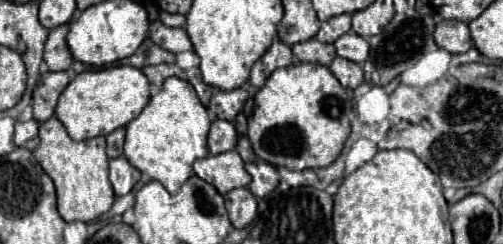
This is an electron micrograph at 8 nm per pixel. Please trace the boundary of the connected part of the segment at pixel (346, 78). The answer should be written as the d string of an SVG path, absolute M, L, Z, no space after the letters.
M335 57L335 61L329 65L329 69L333 71L333 75L339 79L339 83L343 87L355 89L357 85L363 83L363 67L359 63L353 63L343 57Z

